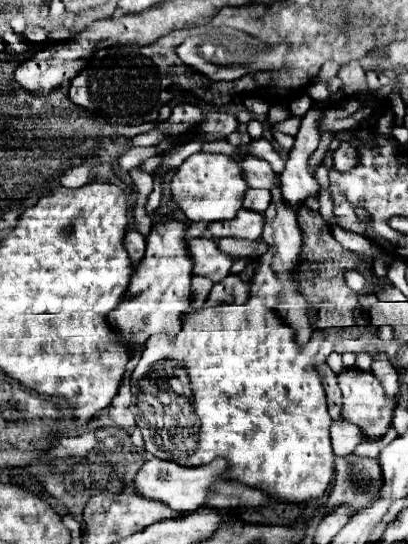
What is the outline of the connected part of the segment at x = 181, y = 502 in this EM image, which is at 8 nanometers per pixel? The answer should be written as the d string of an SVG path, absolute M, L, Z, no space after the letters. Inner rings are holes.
M152 459L152 461L144 463L142 469L138 471L138 475L134 477L134 489L138 495L142 495L146 499L160 501L160 503L164 503L170 509L180 511L180 513L188 513L188 511L200 509L206 503L208 489L212 487L214 481L222 479L224 471L226 471L224 459L214 459L212 463L202 465L202 467L182 467L174 461Z

